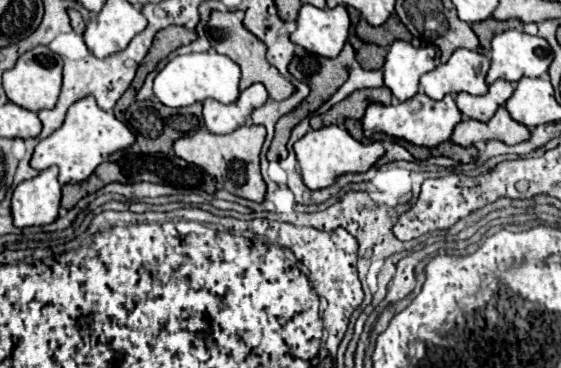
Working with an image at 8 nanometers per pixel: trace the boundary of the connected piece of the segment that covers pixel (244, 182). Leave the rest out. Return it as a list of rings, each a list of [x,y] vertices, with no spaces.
[[[242,126],[232,134],[216,136],[208,130],[198,130],[192,136],[184,136],[176,140],[174,152],[178,158],[202,168],[206,174],[214,176],[224,190],[236,194],[240,198],[262,202],[266,196],[266,182],[260,174],[260,150],[266,138],[266,128],[260,126]]]

